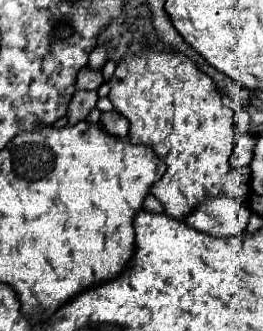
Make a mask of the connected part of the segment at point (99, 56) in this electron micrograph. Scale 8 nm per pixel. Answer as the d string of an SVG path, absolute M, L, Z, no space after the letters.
M100 46L100 48L92 50L88 66L90 66L92 70L102 70L102 66L104 66L104 64L106 64L106 50L104 50L104 46Z

